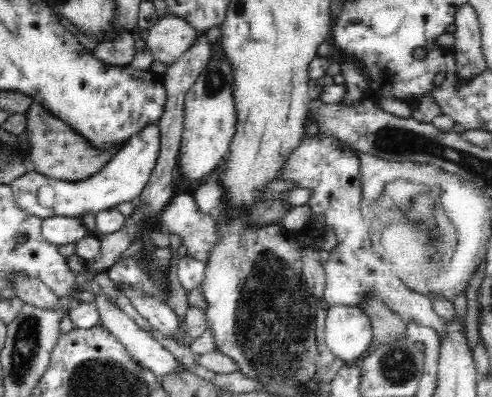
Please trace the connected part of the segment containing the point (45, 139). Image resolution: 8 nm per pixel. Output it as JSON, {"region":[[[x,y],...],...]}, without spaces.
{"region":[[[33,101],[25,111],[25,115],[24,133],[27,134],[31,170],[58,181],[78,182],[90,178],[103,169],[124,145],[124,143],[117,143],[108,151],[96,151],[83,135],[72,130],[67,122],[57,118],[45,106],[40,105],[40,102]]]}

